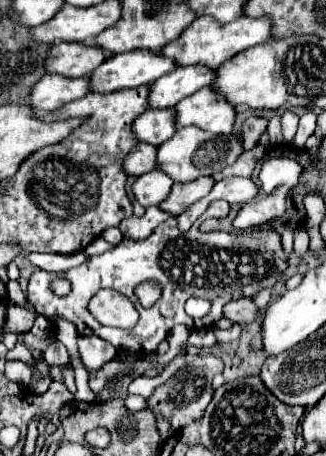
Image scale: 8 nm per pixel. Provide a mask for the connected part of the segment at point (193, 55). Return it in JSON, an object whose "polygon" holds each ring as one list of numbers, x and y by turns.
{"polygon":[[197,17,195,23,187,29,187,33,183,33,183,37,179,37,177,41,171,41,171,45,165,45,159,53,163,53,165,57,173,57,177,61,177,65,207,65,207,67,221,67,227,59,235,57,237,53,265,43,267,39,271,39,271,21,269,17,259,17,259,19,251,19,251,17,239,17,231,23,219,23,215,17]]}

